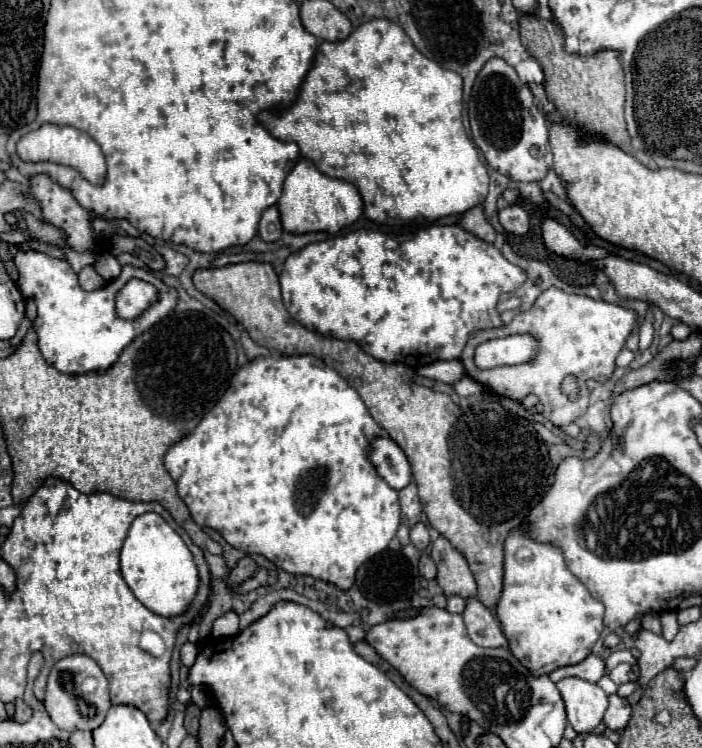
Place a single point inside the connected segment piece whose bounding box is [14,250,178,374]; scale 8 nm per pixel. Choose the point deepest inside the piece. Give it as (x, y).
(78, 331)

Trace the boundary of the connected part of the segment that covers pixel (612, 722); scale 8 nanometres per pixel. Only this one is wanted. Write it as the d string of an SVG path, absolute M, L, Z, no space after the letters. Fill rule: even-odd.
M612 694L610 696L610 706L604 714L604 724L606 724L608 730L620 732L622 728L626 728L628 720L630 720L630 714L632 714L632 708L630 708L628 700L620 698L618 694Z

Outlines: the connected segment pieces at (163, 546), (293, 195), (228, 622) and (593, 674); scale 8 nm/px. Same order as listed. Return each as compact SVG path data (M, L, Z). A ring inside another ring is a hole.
M146 512L132 522L128 538L124 540L122 546L120 564L122 564L122 576L132 588L132 594L154 614L164 618L174 618L184 614L186 608L192 604L192 592L198 592L200 586L198 566L192 558L192 552L188 550L184 540L176 534L176 530L156 512ZM140 576L150 576L150 578L138 580Z
M300 160L294 170L286 176L284 192L278 200L280 220L286 232L306 234L306 232L330 232L336 234L344 226L354 224L362 216L362 198L358 190L338 178L324 176L310 160Z
M228 612L222 618L218 618L214 622L214 628L212 628L212 636L214 638L230 638L230 636L236 636L238 632L240 630L238 630L238 616L236 616L236 612Z
M590 654L580 664L564 666L564 668L554 670L550 674L550 680L558 682L558 680L568 678L568 676L576 676L576 678L582 678L582 680L588 680L588 682L598 682L604 676L604 660L598 658L598 656L594 656L594 654Z

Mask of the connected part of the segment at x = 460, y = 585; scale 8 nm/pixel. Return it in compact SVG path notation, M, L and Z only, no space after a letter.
M440 536L432 544L430 558L436 562L438 568L436 582L440 584L446 596L462 596L462 598L476 596L476 582L468 568L466 558L444 536Z

